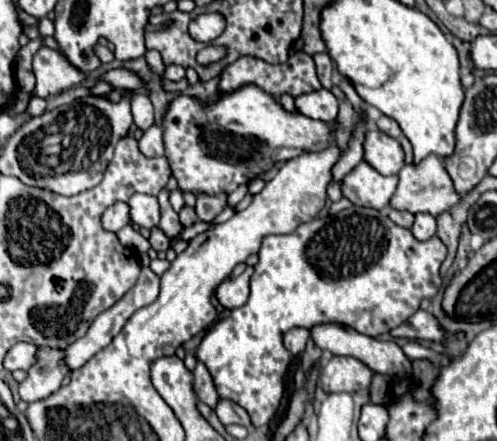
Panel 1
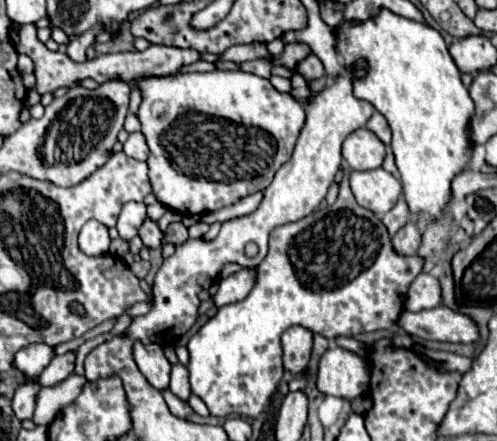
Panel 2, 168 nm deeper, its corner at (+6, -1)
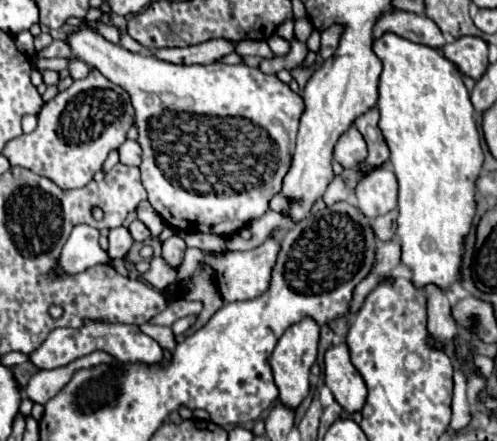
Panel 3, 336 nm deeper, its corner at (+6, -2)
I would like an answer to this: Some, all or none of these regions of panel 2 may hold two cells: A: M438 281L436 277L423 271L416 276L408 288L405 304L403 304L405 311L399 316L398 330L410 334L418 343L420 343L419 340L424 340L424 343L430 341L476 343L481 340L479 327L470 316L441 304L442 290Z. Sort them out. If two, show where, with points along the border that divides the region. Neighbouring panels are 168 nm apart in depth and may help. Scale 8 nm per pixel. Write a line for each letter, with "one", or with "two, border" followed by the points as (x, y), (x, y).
A: two, border (441, 304), (415, 312), (405, 311)

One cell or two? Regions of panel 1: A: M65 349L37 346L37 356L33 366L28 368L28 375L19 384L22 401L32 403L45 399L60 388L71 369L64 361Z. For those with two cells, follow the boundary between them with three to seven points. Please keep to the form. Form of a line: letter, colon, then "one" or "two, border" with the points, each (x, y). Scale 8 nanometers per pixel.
A: one

